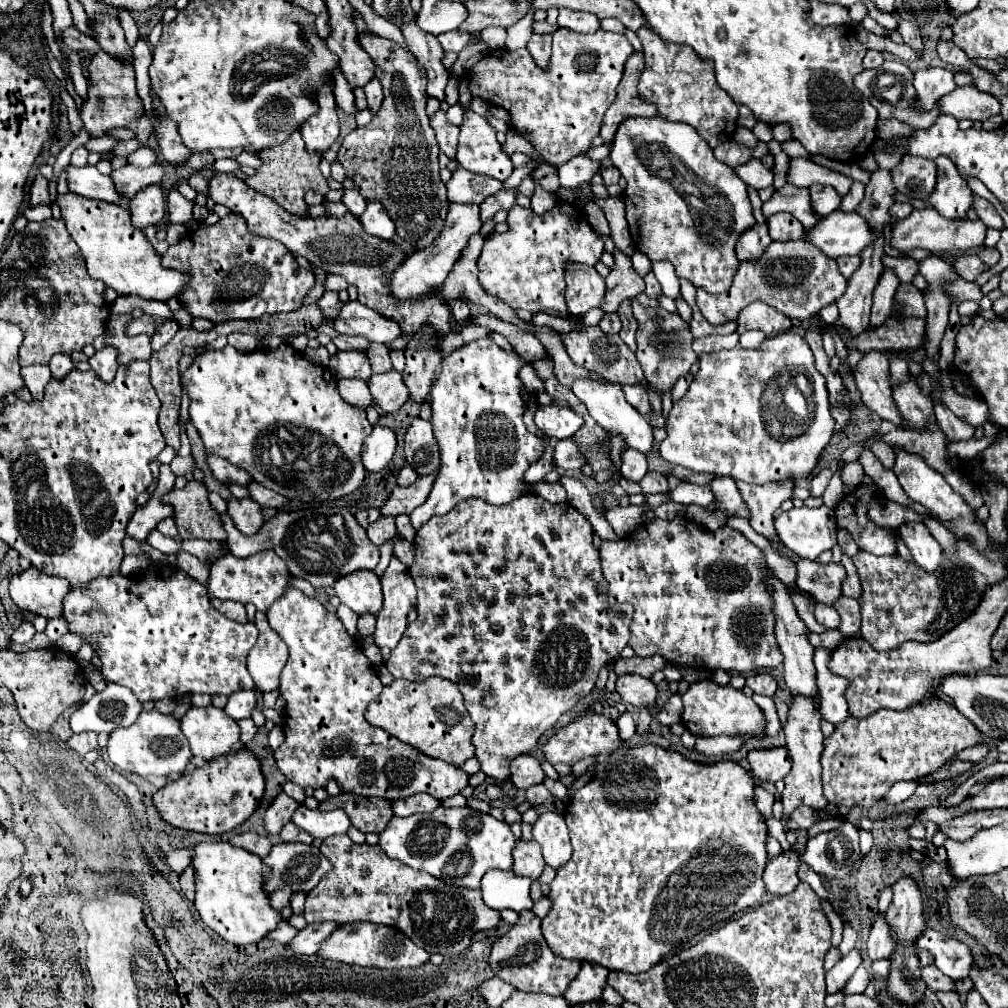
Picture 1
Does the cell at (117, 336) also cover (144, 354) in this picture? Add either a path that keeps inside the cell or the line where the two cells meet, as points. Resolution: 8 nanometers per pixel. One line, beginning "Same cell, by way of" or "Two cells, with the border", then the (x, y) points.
Same cell, by way of (131, 347)

